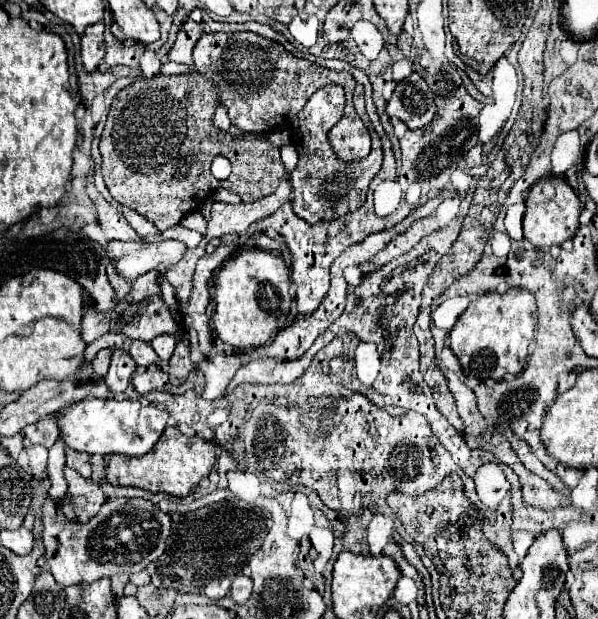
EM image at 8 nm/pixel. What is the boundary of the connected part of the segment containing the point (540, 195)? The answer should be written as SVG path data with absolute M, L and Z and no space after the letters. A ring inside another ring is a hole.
M549 176L545 180L539 180L531 188L525 204L527 204L527 210L523 216L523 232L525 232L525 238L539 250L561 246L565 240L573 238L573 234L579 228L579 214L581 214L579 198L573 192L573 188L559 178Z

